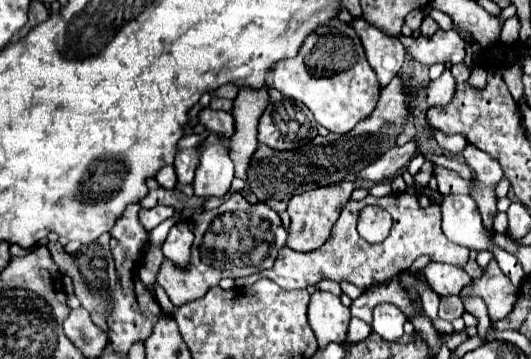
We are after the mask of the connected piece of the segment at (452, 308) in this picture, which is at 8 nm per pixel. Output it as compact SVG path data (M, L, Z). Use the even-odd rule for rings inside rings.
M450 295L441 297L439 303L439 313L437 313L441 319L445 321L453 321L457 317L463 315L463 303L459 295Z

